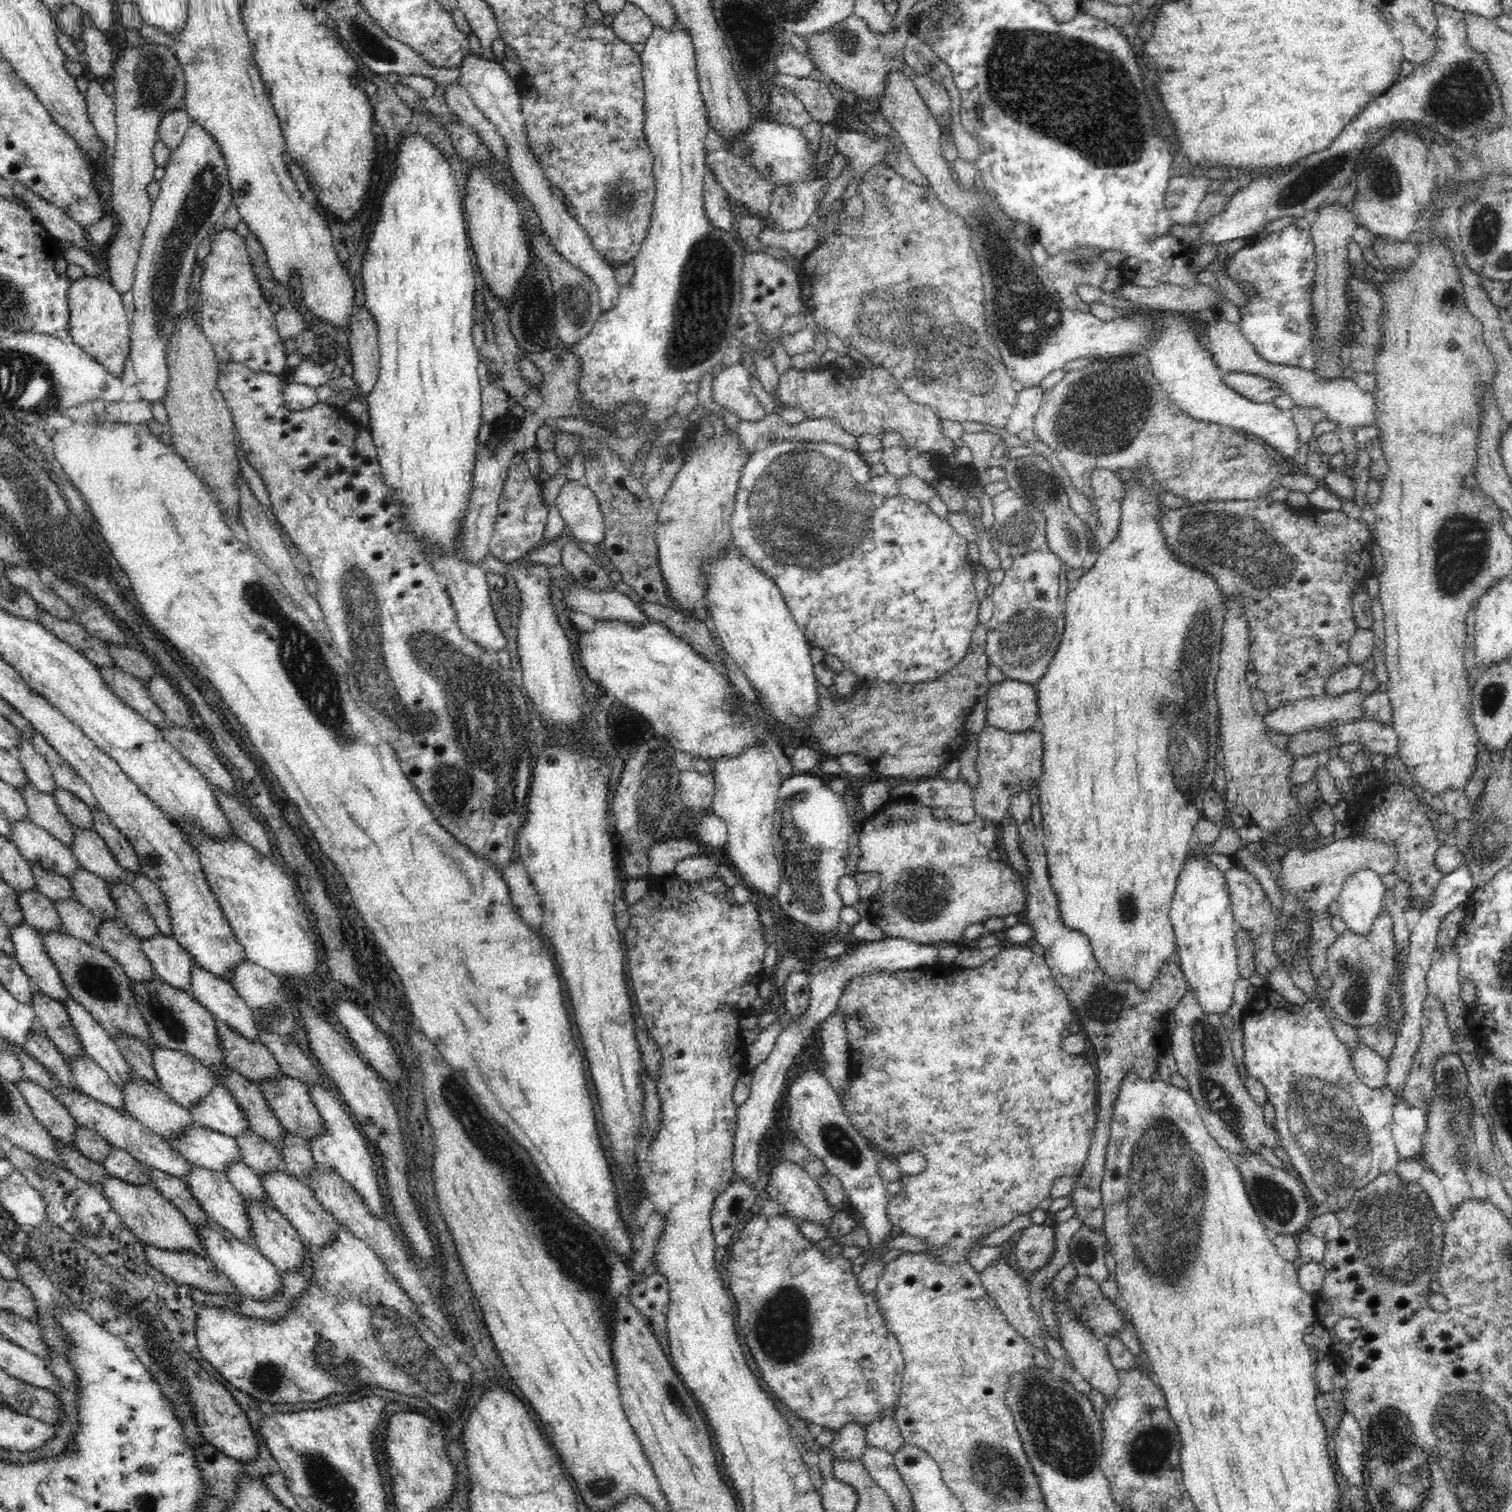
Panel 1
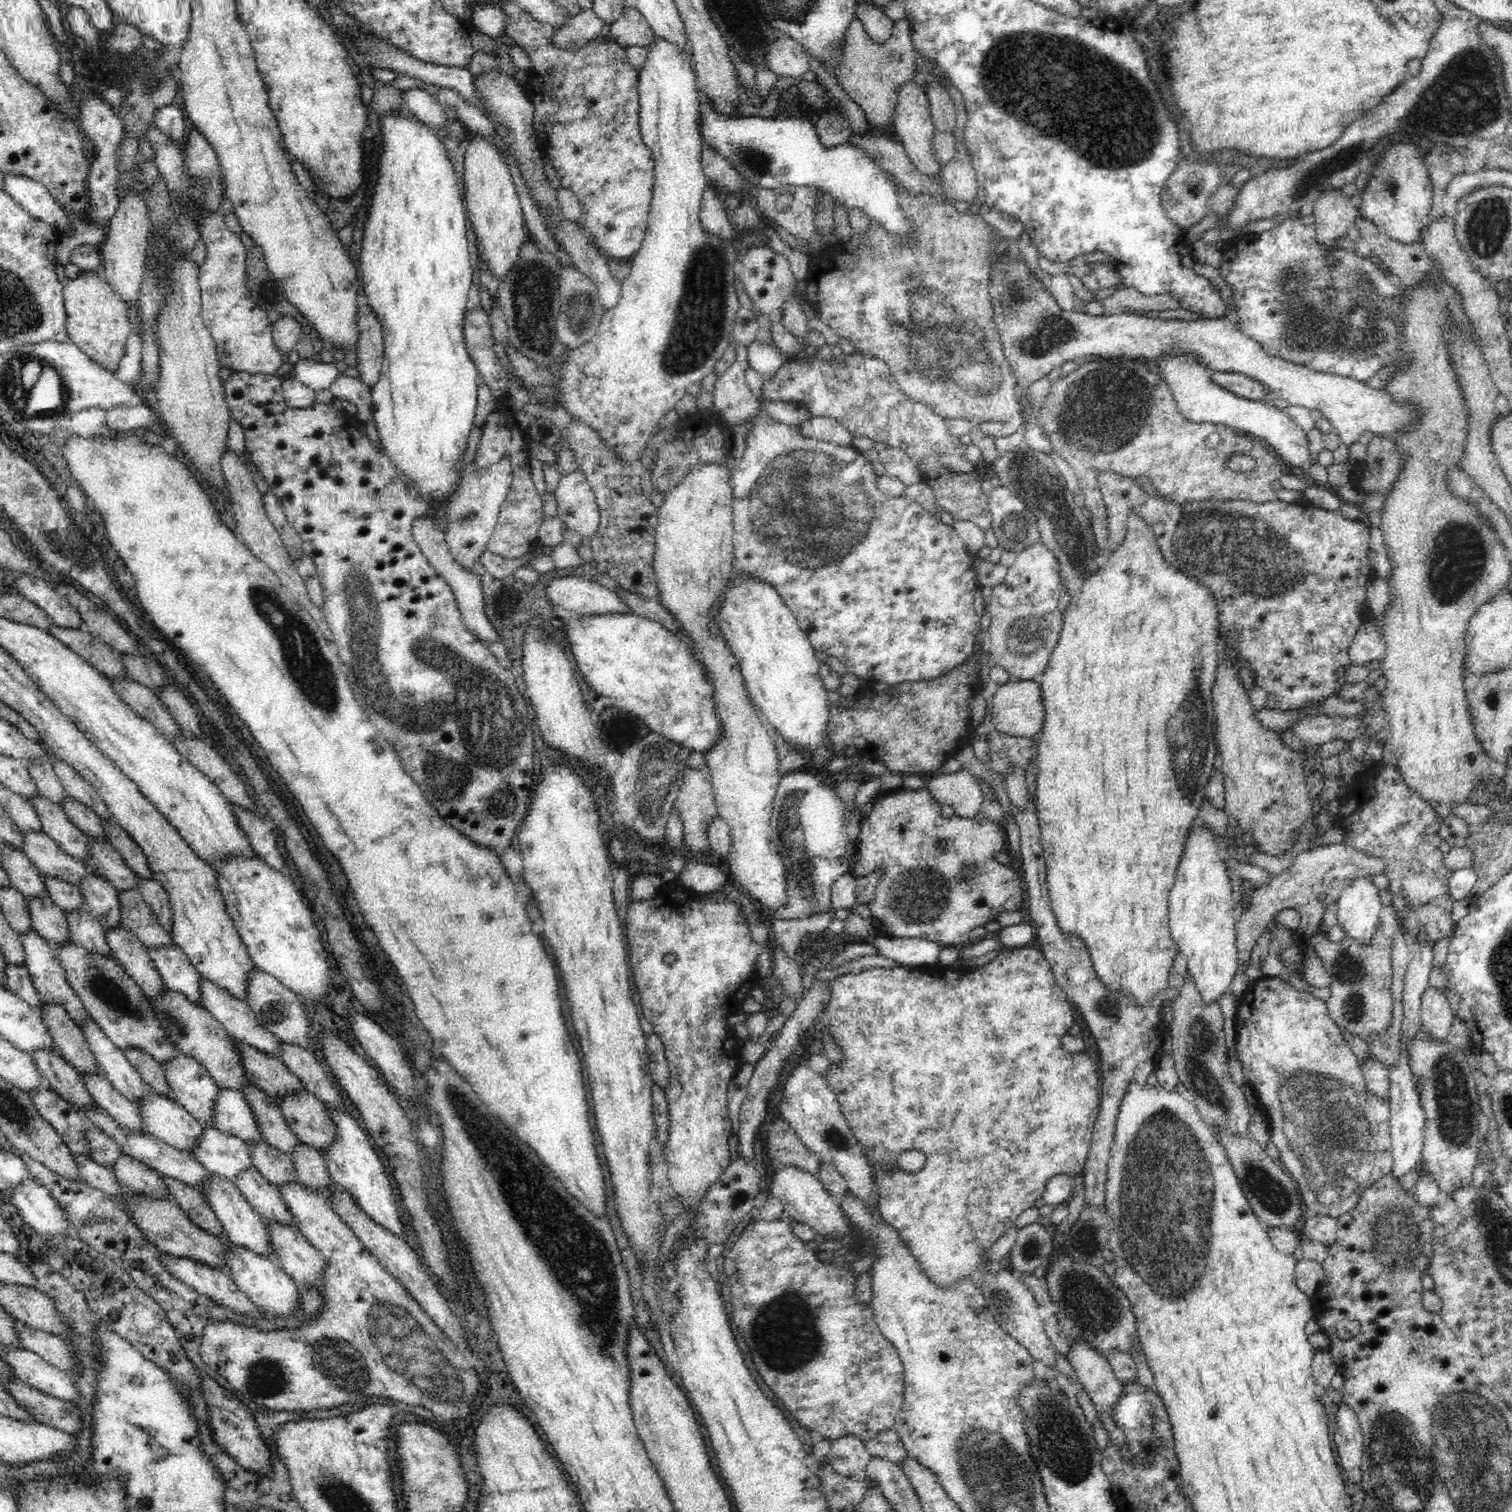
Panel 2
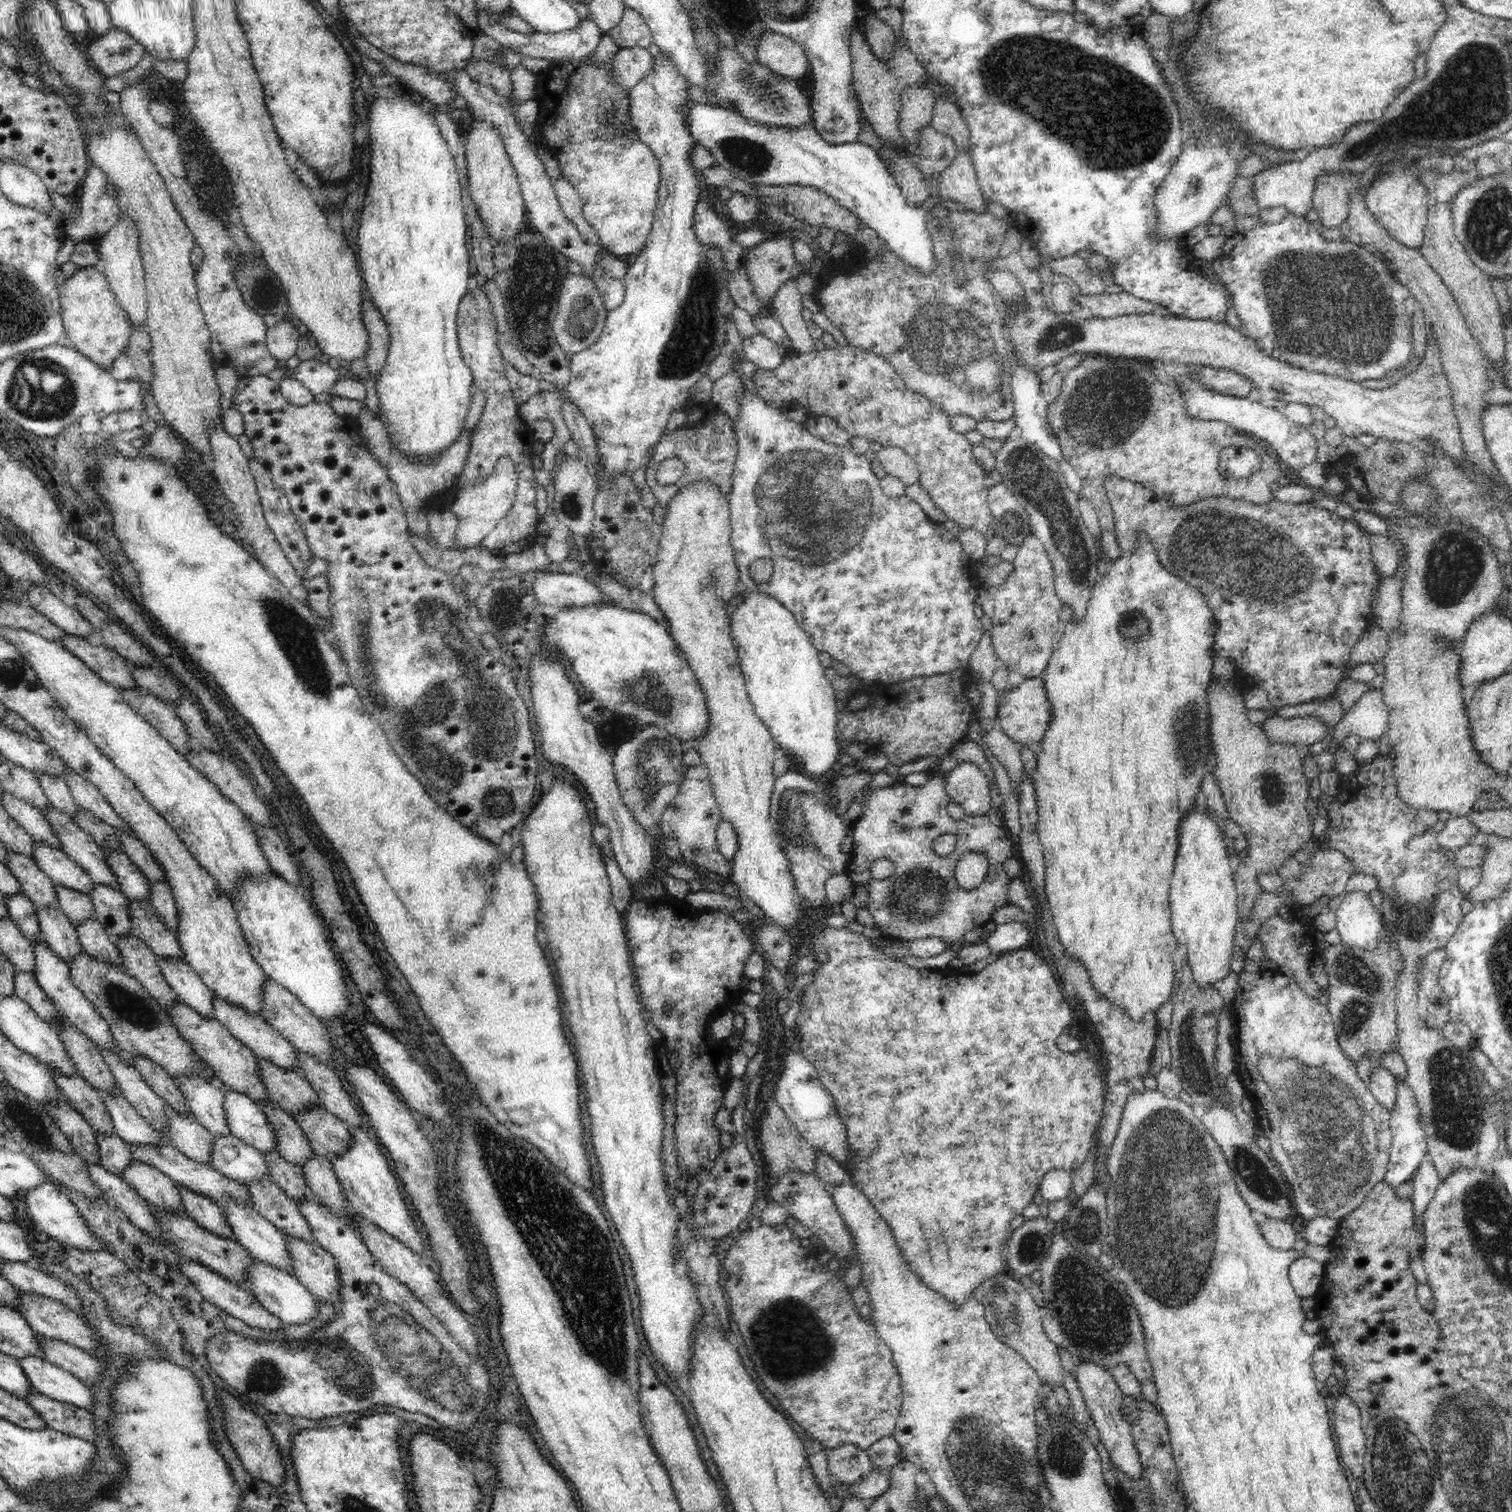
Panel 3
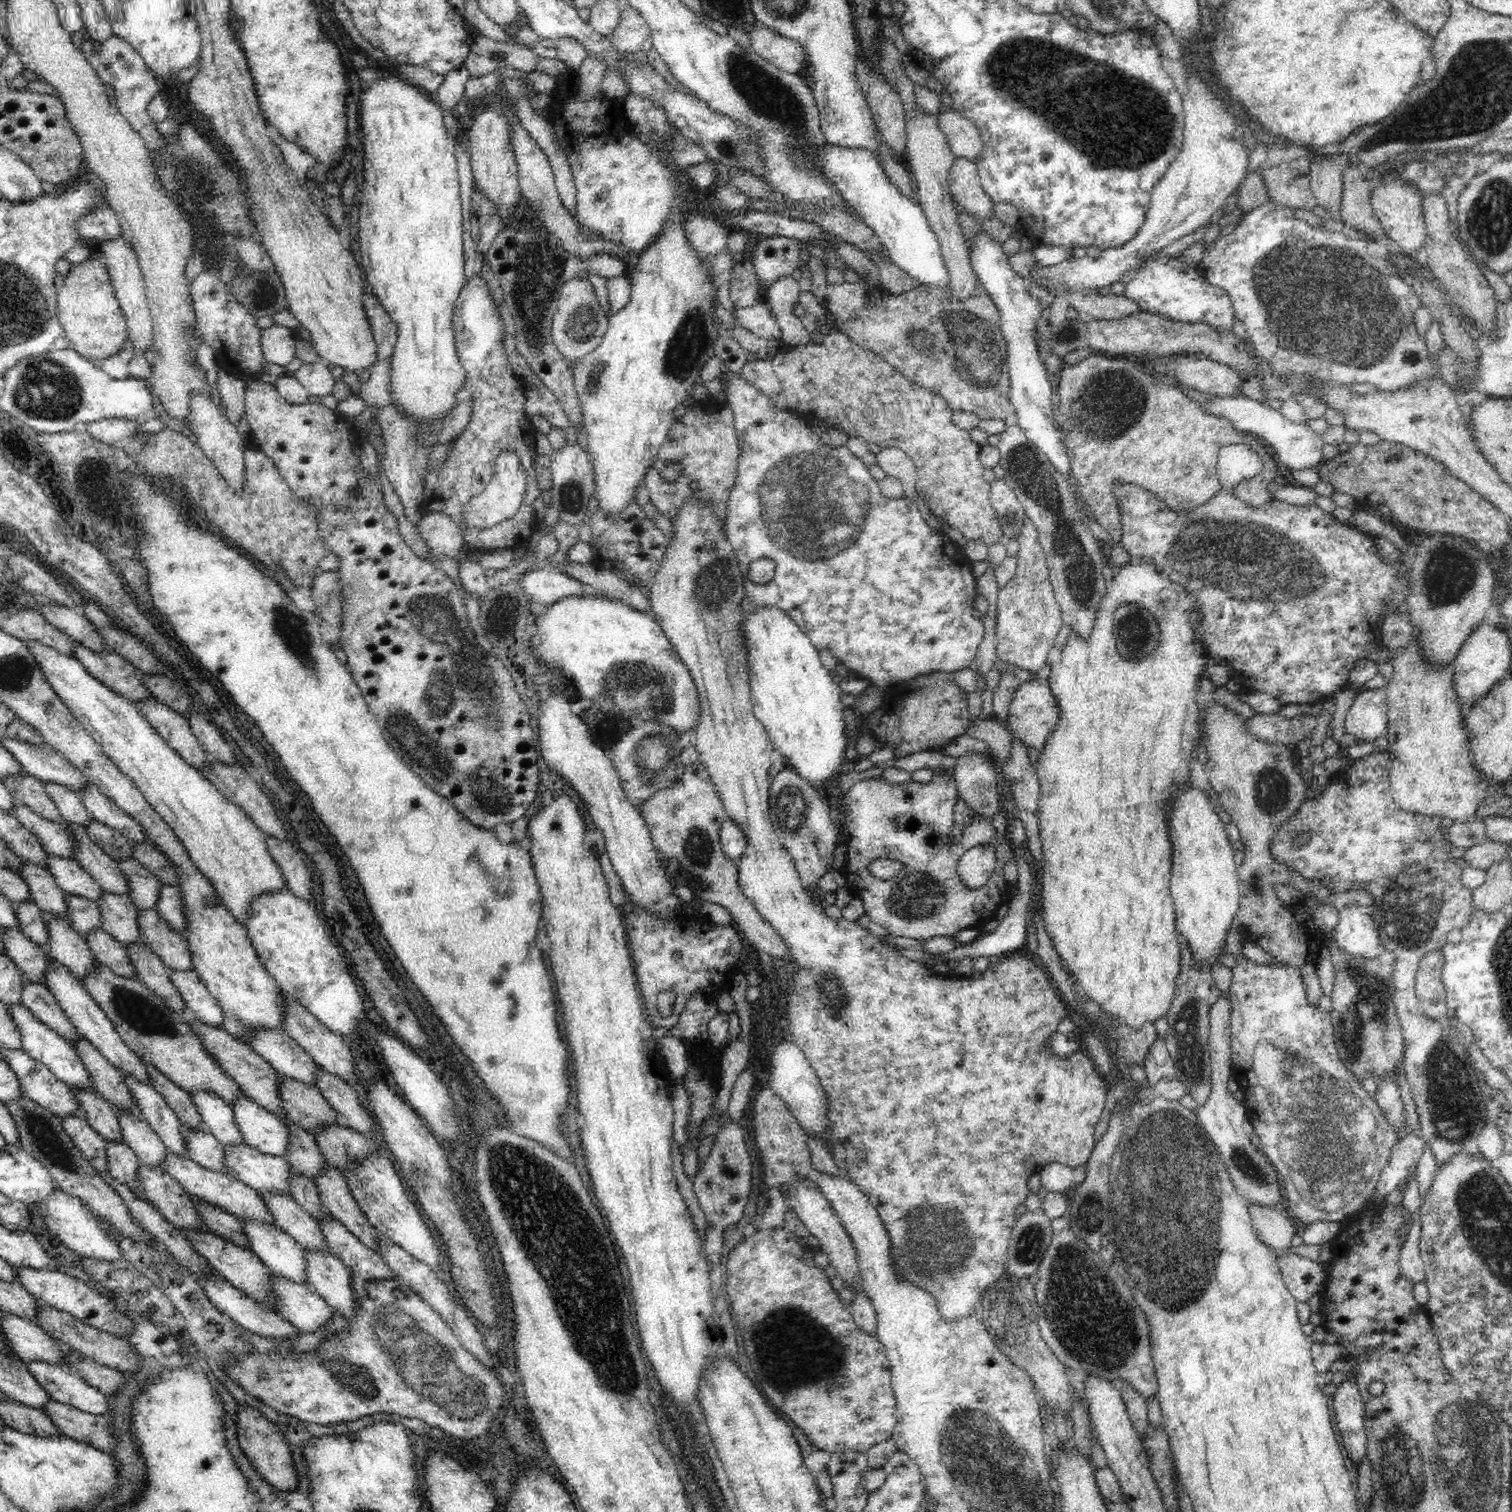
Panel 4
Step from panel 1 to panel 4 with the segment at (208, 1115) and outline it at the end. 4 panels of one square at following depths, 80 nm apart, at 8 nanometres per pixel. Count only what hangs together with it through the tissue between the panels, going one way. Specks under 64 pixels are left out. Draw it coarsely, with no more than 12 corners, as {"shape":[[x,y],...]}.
{"shape":[[249,1098],[230,1107],[246,1145],[284,1157],[290,1129]]}

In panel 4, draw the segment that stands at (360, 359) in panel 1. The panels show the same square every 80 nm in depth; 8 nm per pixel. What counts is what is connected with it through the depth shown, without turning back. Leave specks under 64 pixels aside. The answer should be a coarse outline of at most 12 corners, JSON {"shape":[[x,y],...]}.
{"shape":[[373,293],[363,303],[374,339],[376,362],[394,353],[398,325]]}

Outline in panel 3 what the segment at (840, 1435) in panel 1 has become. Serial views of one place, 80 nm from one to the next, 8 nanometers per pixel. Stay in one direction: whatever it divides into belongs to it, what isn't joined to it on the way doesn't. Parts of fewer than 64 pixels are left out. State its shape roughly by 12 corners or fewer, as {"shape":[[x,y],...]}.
{"shape":[[853,1444],[827,1453],[827,1470],[852,1486],[873,1466],[865,1449]]}

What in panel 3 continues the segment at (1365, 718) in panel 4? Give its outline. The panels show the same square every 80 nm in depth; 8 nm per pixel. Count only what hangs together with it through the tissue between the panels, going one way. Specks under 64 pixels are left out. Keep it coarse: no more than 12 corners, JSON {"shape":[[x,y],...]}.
{"shape":[[1372,687],[1335,726],[1353,735],[1376,741],[1388,731],[1384,693]]}

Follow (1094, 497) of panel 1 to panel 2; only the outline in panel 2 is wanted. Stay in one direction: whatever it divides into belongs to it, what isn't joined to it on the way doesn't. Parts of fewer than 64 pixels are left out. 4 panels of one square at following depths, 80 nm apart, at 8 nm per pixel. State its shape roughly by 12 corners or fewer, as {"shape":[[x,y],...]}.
{"shape":[[1100,472],[1210,589],[1292,711],[1336,692],[1367,621],[1370,528],[1305,501],[1149,496]]}

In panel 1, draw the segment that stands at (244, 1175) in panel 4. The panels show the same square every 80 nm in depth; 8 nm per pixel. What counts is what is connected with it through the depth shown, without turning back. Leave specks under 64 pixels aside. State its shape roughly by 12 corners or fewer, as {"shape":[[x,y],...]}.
{"shape":[[194,1122],[164,1141],[218,1173],[242,1160],[236,1137]]}

